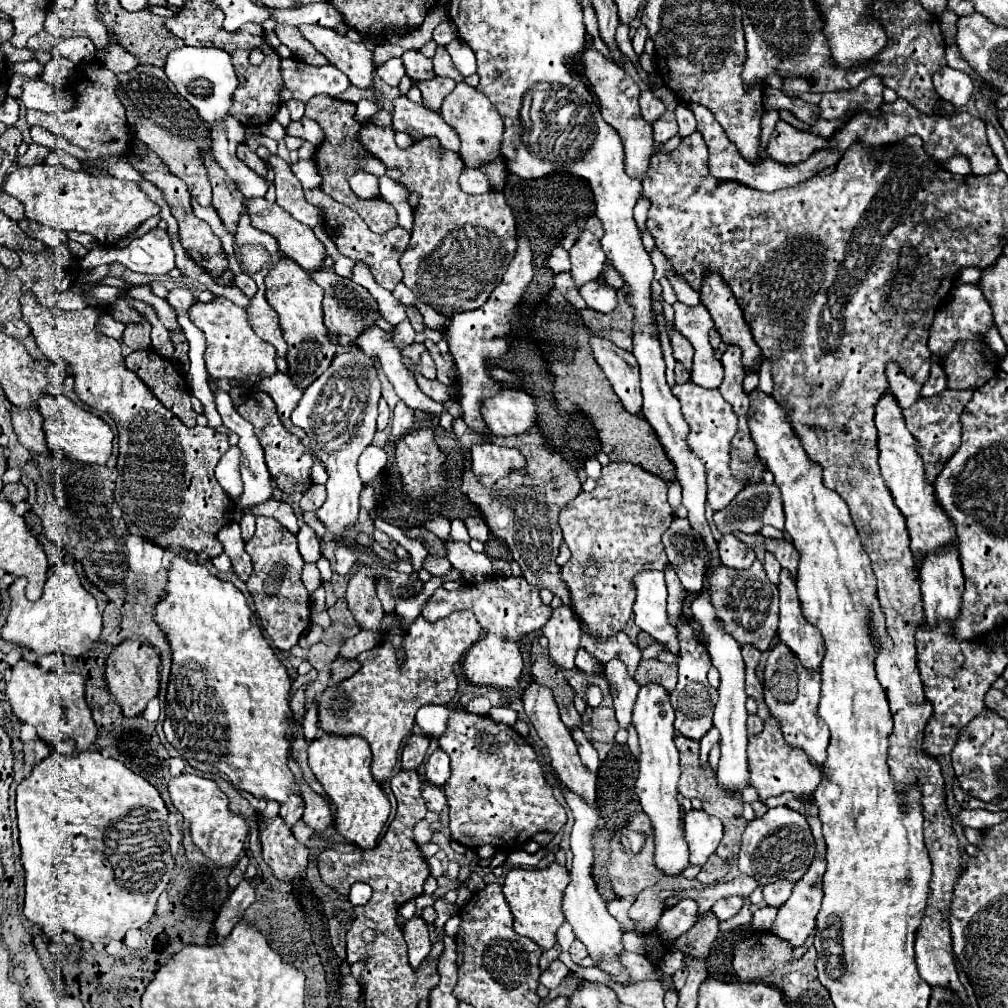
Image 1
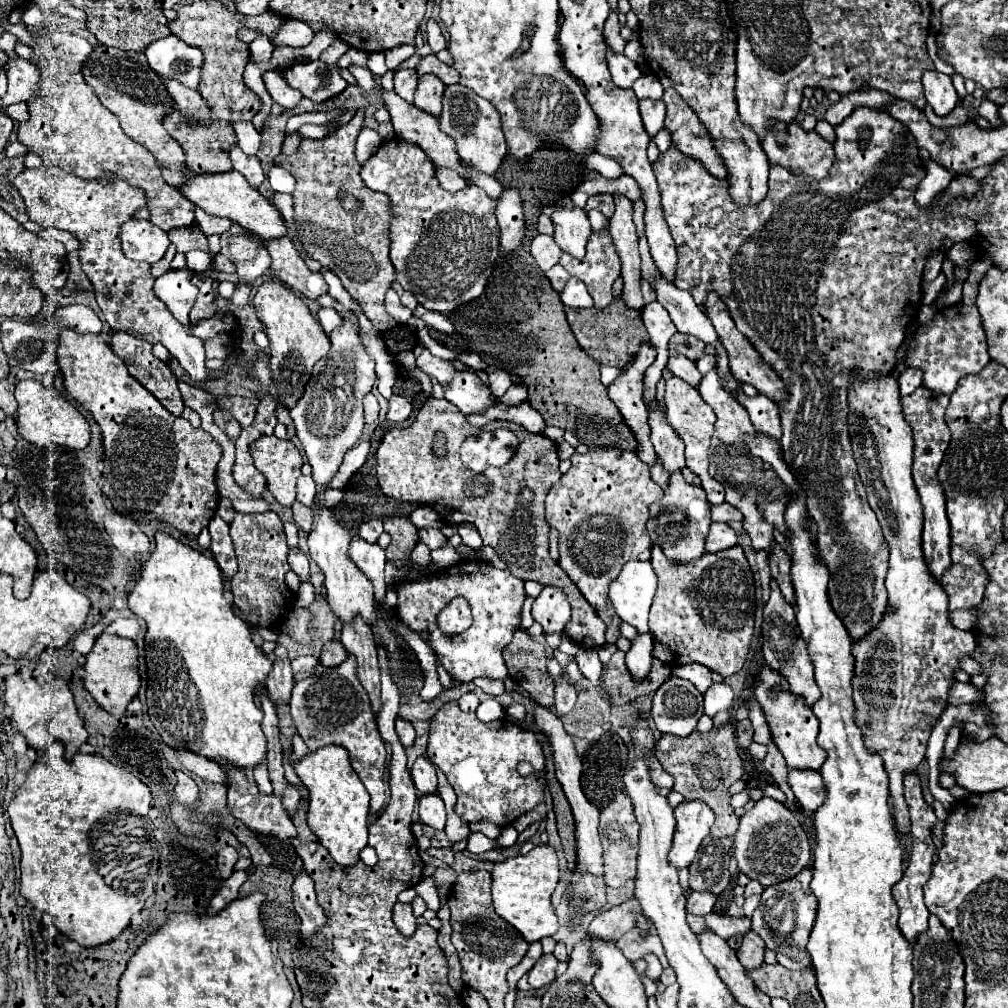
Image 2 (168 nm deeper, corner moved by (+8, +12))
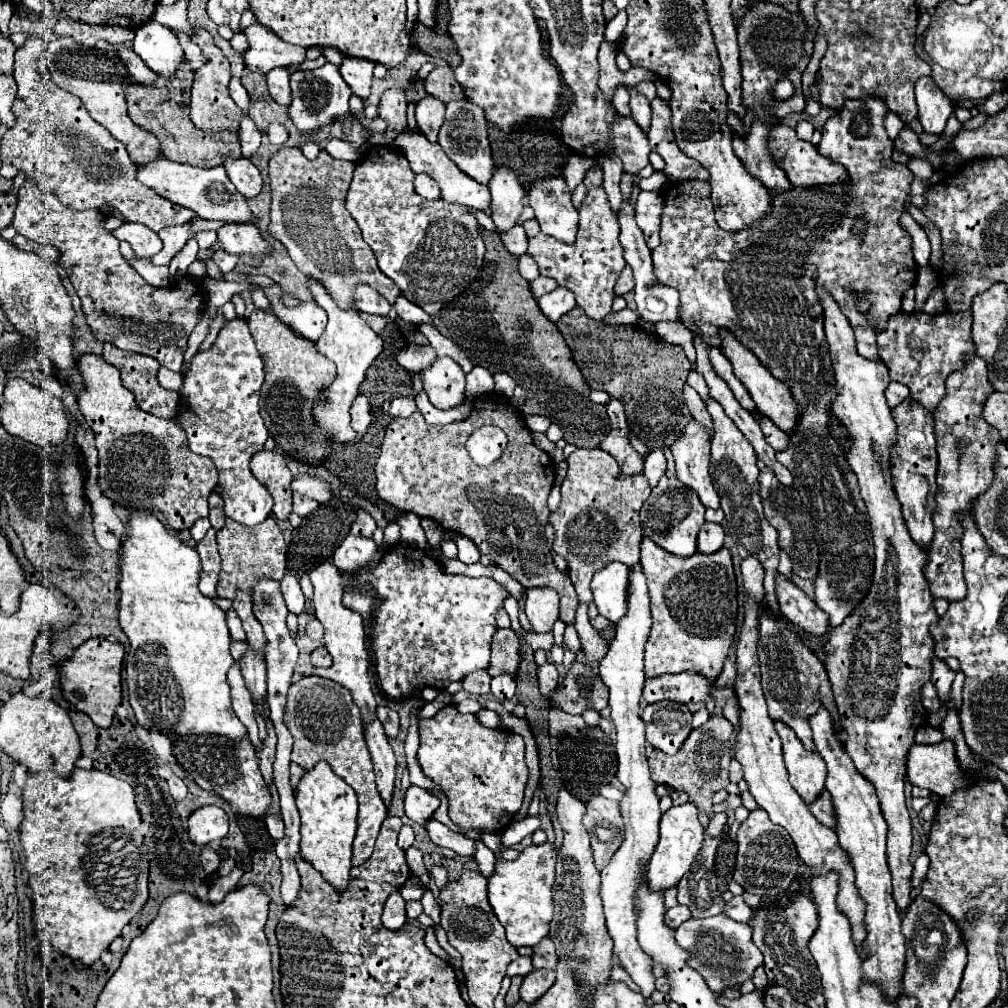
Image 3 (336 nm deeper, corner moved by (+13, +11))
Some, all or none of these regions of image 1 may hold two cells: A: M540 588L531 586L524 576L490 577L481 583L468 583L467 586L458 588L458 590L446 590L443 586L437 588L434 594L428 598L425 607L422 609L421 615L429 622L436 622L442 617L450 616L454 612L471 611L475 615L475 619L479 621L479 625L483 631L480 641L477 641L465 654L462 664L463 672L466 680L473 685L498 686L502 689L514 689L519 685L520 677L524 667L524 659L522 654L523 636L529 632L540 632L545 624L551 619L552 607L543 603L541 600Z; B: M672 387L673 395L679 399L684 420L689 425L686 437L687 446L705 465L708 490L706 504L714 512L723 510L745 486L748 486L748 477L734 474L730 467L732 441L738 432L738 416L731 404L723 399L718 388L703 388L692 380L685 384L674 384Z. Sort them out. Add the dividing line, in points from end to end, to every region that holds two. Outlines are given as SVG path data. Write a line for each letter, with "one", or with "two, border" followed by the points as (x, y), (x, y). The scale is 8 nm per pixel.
A: one
B: one

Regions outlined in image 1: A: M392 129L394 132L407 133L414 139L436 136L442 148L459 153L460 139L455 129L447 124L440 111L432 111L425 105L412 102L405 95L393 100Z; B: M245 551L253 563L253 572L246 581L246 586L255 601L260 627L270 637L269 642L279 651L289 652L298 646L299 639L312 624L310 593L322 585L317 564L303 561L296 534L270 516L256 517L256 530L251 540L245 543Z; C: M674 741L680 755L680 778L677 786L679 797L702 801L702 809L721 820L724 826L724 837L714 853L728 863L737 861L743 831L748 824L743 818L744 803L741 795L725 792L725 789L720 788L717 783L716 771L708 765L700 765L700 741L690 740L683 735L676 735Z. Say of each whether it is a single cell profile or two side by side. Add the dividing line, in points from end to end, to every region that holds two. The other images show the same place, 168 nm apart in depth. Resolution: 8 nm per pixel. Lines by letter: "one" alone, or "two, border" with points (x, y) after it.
A: one
B: two, border (306, 563), (302, 567), (301, 578), (302, 584), (309, 593)
C: one

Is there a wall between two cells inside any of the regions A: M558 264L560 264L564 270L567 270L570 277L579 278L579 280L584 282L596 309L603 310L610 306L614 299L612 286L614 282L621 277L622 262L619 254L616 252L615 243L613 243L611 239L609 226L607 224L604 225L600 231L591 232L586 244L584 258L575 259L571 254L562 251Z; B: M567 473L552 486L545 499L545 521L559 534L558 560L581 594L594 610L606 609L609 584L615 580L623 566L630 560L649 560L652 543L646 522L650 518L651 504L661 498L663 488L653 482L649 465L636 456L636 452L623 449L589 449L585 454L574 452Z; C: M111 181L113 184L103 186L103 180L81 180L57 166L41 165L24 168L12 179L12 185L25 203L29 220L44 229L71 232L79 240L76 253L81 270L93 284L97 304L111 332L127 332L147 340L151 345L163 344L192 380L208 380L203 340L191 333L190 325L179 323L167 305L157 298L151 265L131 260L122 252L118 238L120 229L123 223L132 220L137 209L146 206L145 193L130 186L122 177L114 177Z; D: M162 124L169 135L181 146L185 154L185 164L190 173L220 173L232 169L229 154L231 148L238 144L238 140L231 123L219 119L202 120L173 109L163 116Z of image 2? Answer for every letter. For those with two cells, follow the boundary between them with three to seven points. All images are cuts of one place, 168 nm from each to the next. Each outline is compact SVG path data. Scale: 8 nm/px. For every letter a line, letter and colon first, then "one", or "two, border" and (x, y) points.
A: one
B: one
C: one
D: one

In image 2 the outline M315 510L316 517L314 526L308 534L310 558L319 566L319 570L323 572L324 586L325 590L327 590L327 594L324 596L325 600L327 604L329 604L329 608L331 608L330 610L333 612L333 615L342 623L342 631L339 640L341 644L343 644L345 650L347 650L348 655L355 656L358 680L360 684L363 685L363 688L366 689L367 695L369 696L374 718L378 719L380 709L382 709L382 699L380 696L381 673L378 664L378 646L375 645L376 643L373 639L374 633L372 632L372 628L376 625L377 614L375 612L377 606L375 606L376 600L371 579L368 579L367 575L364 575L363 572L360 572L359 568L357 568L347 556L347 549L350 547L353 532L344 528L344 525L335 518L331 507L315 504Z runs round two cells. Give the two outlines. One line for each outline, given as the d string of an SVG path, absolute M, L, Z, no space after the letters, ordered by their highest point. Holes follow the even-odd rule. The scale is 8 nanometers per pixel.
M315 504L316 517L314 520L314 526L312 527L310 533L308 534L308 545L309 554L311 560L319 566L319 570L323 572L323 581L325 590L325 600L331 608L331 612L336 616L342 625L349 624L355 617L360 617L362 620L370 626L370 628L375 627L375 621L377 614L376 600L374 597L374 590L372 587L371 579L368 579L367 575L360 572L359 568L353 564L352 560L347 556L347 549L350 547L350 542L352 539L353 532L344 528L344 525L340 523L334 515L333 509L321 504Z
M355 617L351 623L342 625L339 640L348 655L355 656L357 677L366 689L374 718L378 719L382 709L380 696L380 666L378 664L378 646L375 645L372 628L360 617Z

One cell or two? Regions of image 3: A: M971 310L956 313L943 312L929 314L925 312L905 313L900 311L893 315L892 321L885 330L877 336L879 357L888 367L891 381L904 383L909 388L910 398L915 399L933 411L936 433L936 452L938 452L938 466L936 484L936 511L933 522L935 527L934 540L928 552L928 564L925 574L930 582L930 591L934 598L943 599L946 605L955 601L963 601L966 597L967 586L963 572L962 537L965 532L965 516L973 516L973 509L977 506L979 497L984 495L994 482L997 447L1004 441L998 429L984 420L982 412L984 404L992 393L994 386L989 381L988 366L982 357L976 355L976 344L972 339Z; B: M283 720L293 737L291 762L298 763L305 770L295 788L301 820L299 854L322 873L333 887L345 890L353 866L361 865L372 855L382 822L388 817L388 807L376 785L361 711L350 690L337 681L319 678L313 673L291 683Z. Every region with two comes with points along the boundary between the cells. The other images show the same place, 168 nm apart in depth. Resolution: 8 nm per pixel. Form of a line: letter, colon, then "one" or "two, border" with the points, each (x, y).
A: two, border (975, 355), (972, 354), (962, 368), (954, 370), (945, 379), (945, 394), (933, 411)
B: two, border (305, 771), (324, 759), (354, 791), (358, 810), (352, 844), (353, 865)

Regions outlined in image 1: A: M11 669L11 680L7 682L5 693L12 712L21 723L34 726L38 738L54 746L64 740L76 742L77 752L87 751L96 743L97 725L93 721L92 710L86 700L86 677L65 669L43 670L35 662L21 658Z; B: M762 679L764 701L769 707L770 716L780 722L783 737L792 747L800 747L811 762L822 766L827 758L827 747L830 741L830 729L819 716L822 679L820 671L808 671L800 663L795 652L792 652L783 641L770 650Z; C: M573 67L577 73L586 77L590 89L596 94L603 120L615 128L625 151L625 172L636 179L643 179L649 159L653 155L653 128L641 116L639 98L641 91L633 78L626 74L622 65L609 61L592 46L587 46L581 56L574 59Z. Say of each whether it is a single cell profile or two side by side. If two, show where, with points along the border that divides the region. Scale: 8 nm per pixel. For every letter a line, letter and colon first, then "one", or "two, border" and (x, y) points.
A: one
B: one
C: one

